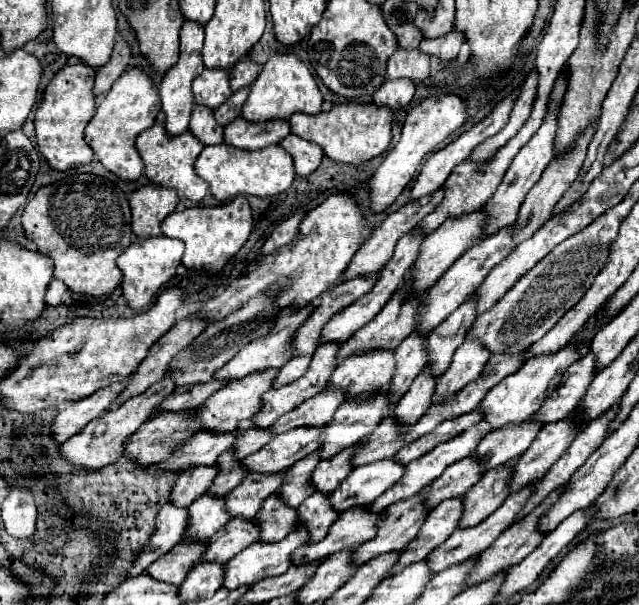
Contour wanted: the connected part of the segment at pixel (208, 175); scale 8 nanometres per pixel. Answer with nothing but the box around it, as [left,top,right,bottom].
[196,143,296,203]

